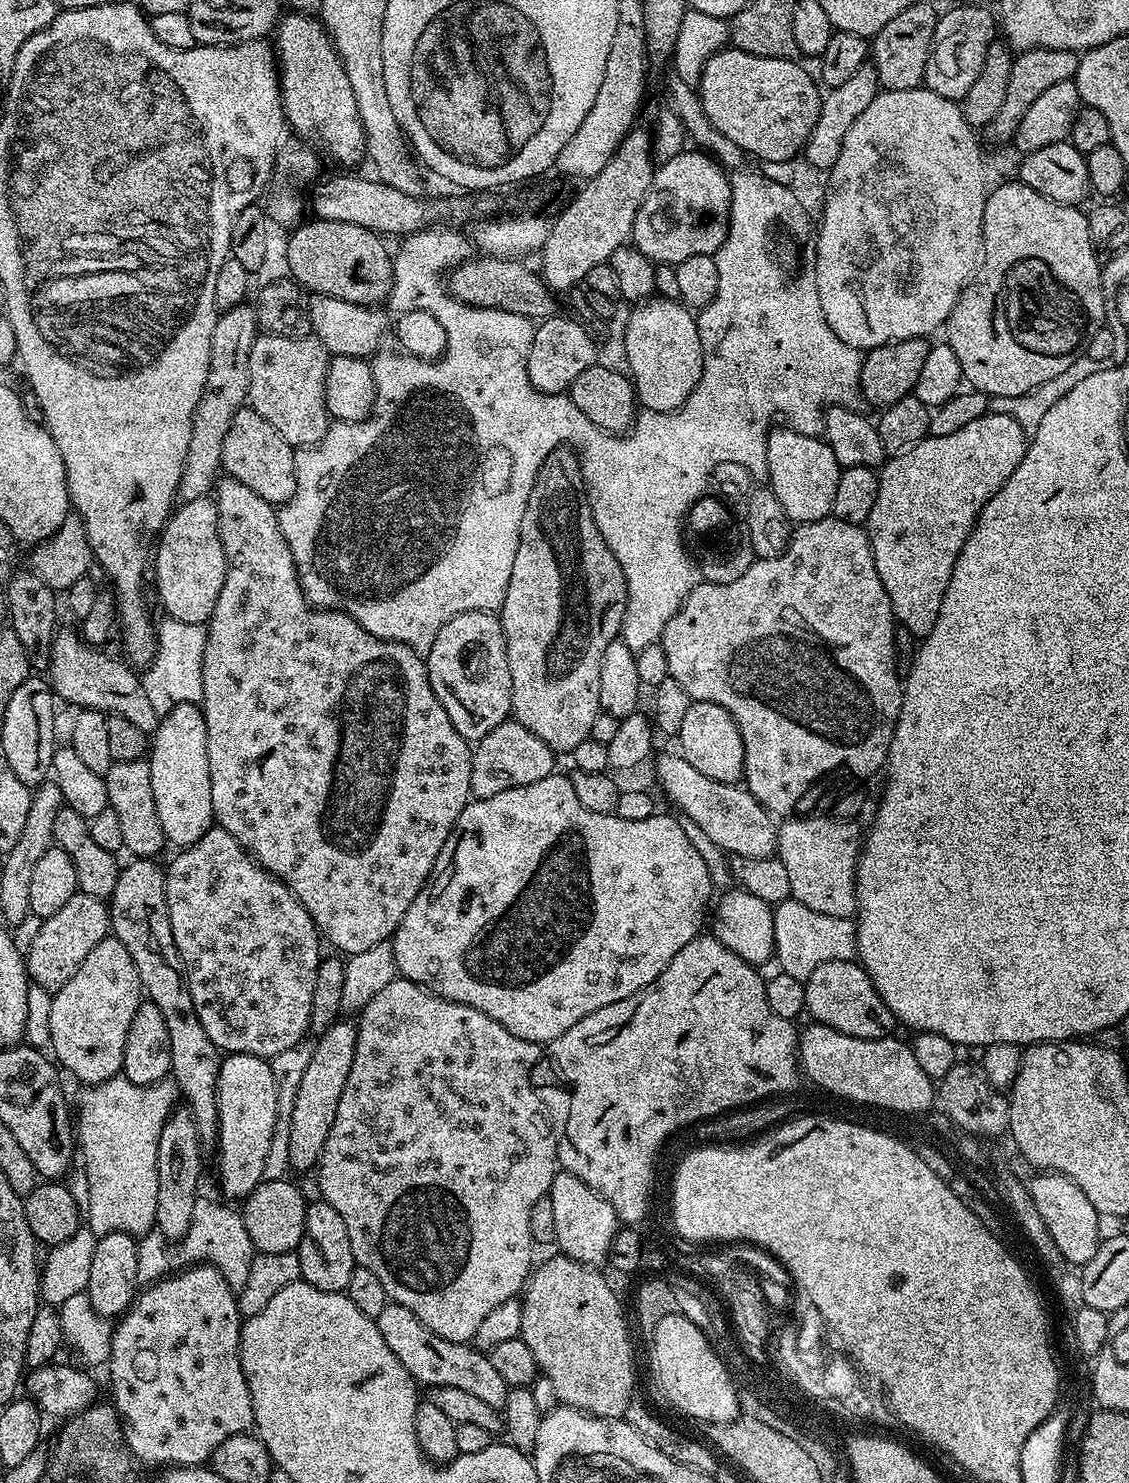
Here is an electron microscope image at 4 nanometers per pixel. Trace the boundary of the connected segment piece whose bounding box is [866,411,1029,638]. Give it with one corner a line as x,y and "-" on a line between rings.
989,411
987,416
974,418
974,422
962,426
962,430
954,430
954,434
925,436
918,446
895,453
879,469
878,498
874,501
874,510
870,510
866,531
874,554
874,566
878,566
878,578
882,578
882,586
886,586
892,613
903,631
905,628
915,638
923,638
934,630
954,562
986,502
990,502
1010,474
1018,470
1018,462
1022,462
1026,454
1028,441
1029,437
1014,418

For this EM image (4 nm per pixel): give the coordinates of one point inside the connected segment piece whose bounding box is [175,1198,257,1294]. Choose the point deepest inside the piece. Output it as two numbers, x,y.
217,1236

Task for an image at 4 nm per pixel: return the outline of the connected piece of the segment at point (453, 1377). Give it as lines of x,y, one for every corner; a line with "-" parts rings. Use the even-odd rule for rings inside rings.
388,1303
375,1318
378,1326
378,1334
382,1334
382,1339
386,1341
386,1346
394,1353
394,1358
406,1366
406,1370
412,1375
412,1379
417,1385
431,1386
432,1388
441,1388
442,1386
452,1386
454,1390
466,1390
469,1394
474,1394
482,1398
482,1402
487,1402
489,1406
503,1409
508,1393
508,1384
490,1366
487,1355
481,1349
473,1346
471,1343
459,1344
450,1342
434,1330
430,1330
419,1320
406,1306
401,1304

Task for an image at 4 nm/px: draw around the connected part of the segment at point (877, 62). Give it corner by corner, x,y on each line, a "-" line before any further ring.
917,2
914,6
906,6
902,14
886,22
882,30
870,40
870,63
875,66
880,79
881,89
914,90
921,87
926,74
926,62
932,52
932,39
938,19
938,11
932,4

